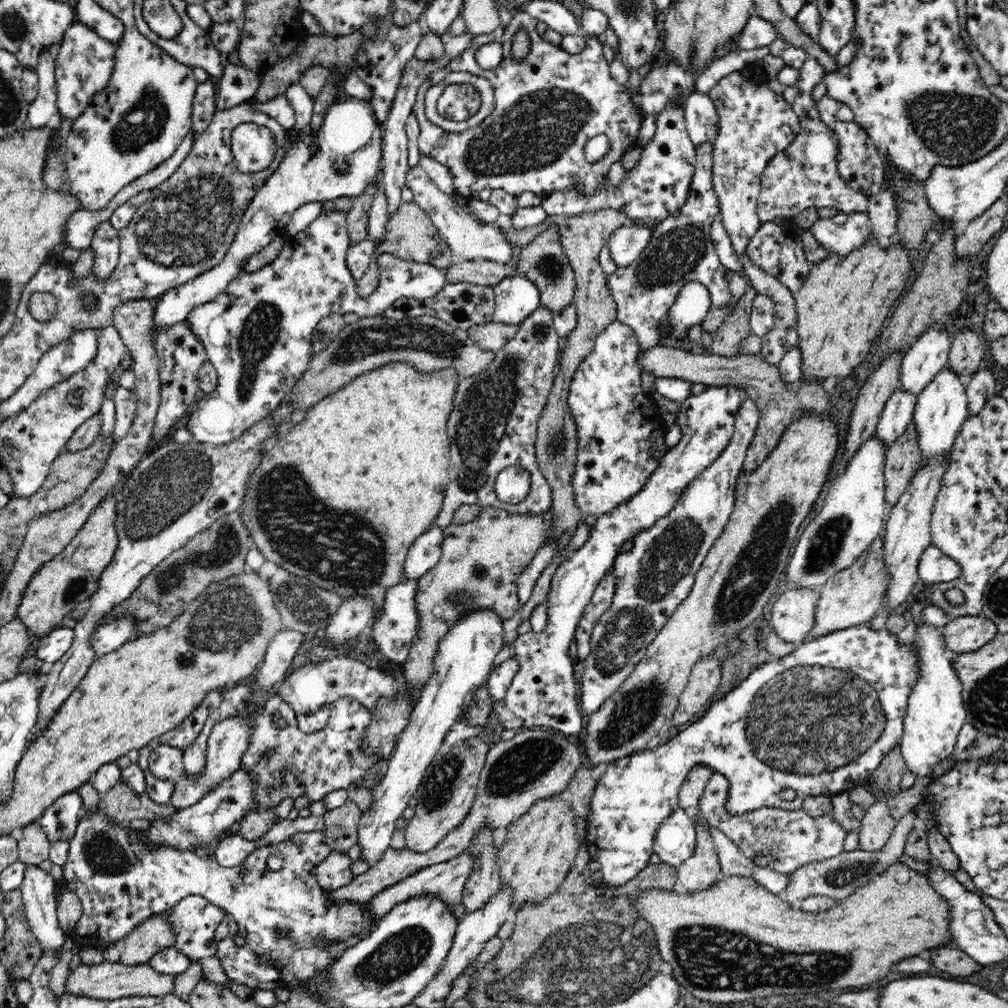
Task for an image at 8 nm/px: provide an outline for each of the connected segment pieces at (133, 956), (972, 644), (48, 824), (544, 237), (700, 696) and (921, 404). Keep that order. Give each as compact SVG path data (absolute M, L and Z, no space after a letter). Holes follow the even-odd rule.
M169 913L152 916L122 940L120 962L146 964L160 950L175 946L176 931L168 917Z
M982 615L956 617L941 627L948 650L953 655L980 650L997 632L996 624Z
M70 792L48 806L36 825L42 827L42 831L46 833L50 841L50 846L56 841L69 842L75 835L78 823L85 813L80 792ZM58 826L63 826L63 829L58 830Z
M550 226L534 242L530 242L526 247L519 248L514 267L516 274L526 277L536 285L540 293L540 308L546 308L556 316L556 314L562 314L566 308L570 308L574 304L575 272L569 263L569 257L562 249L561 241L558 240L557 227Z
M718 654L712 658L702 658L692 674L690 674L690 684L679 698L678 707L674 712L671 727L680 727L695 715L701 713L704 706L709 705L714 697L714 690L720 684L720 664L718 664Z
M947 366L917 396L912 423L916 425L916 433L918 433L916 439L918 439L918 447L921 449L920 467L932 461L939 463L946 457L950 457L957 434L968 417L968 399L964 379L954 374Z

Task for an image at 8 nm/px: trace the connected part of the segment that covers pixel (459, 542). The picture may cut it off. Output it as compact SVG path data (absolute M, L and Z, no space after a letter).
M483 507L480 516L473 521L447 526L444 531L444 540L440 560L434 568L426 571L418 579L416 584L416 613L418 613L418 632L416 638L412 640L413 646L409 650L409 658L402 664L402 684L406 695L417 699L428 682L432 680L436 665L434 660L440 652L440 641L443 636L468 613L482 609L490 609L498 615L500 623L512 618L518 610L519 596L517 593L518 577L536 556L538 549L542 547L548 536L552 534L556 520L559 516L548 508L538 514L519 514L518 512L508 512L494 507Z

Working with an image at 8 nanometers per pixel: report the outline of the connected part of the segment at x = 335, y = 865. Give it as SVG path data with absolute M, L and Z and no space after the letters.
M331 851L330 856L315 866L314 875L324 892L336 890L354 878L350 864L352 860L347 853Z

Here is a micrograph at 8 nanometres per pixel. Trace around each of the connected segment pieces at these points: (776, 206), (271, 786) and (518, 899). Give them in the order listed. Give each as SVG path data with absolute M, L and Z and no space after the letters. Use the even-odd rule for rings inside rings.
M810 56L799 70L796 84L783 90L783 97L790 103L799 118L799 131L788 148L768 160L761 177L761 192L758 196L760 224L776 219L795 220L806 208L834 207L839 213L866 212L868 196L848 187L837 172L838 137L820 119L817 102L812 97L812 88L822 83L825 68Z
M277 694L270 697L254 714L254 718L252 718L252 722L250 722L250 725L252 725L252 731L249 738L249 747L247 748L247 751L245 752L245 755L242 757L241 762L241 768L247 768L250 772L253 772L253 776L256 777L256 781L258 781L258 792L256 792L256 799L255 799L255 810L262 810L262 808L268 808L268 806L278 806L278 802L282 800L283 798L293 798L297 799L300 795L306 794L312 802L321 801L324 799L330 792L333 792L334 790L342 789L342 790L350 790L350 788L365 788L365 775L366 771L368 769L371 769L373 767L379 768L381 770L382 768L378 766L378 760L375 758L375 756L371 755L371 752L369 752L369 748L364 745L365 740L365 732L368 730L368 726L370 726L370 722L372 722L372 714L369 712L365 706L362 705L362 703L358 702L356 699L352 699L350 697L342 697L338 700L335 700L328 708L330 710L330 719L328 720L328 724L325 728L322 728L322 730L307 734L304 732L301 732L297 726L297 716L294 713L294 710L289 706L287 702L284 702ZM275 715L278 716L278 718L284 723L283 728L279 728L279 726L275 725L275 721L273 720L275 718Z
M567 793L536 800L526 814L506 826L506 837L499 848L501 884L513 888L513 908L524 902L540 902L554 894L574 863L581 845L576 835L576 822Z

